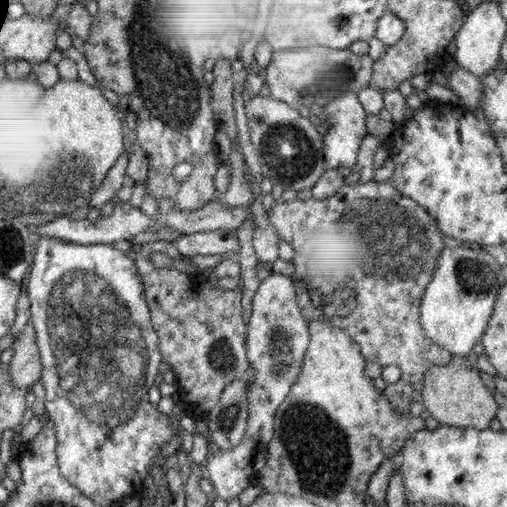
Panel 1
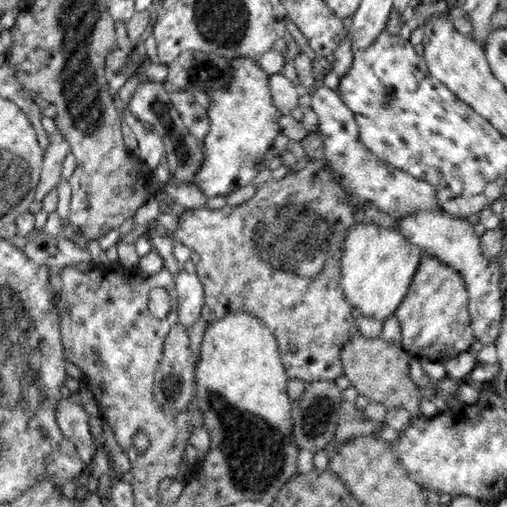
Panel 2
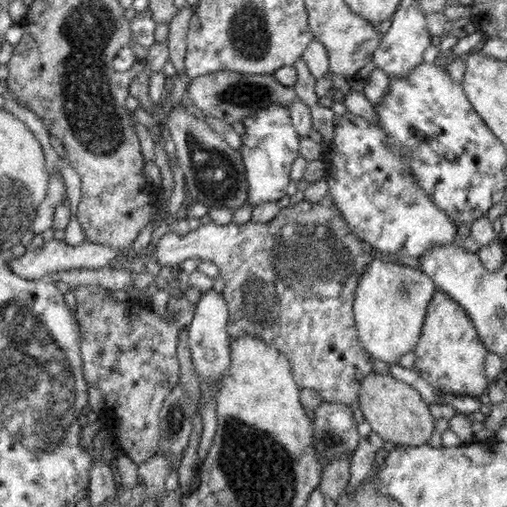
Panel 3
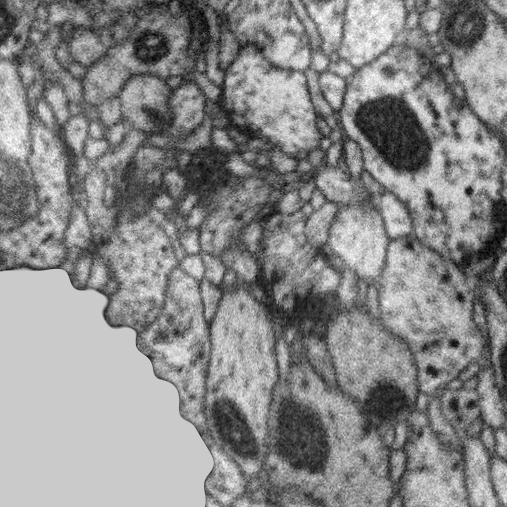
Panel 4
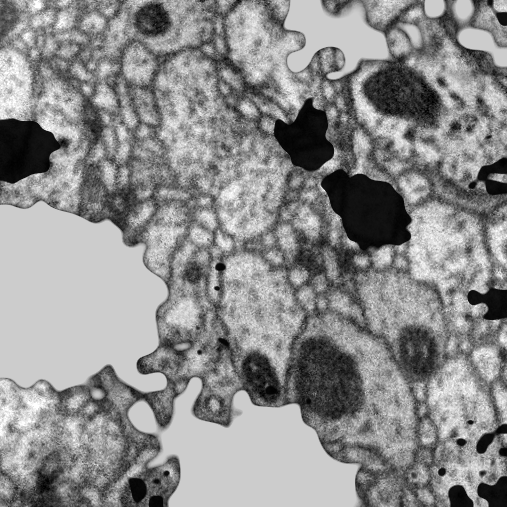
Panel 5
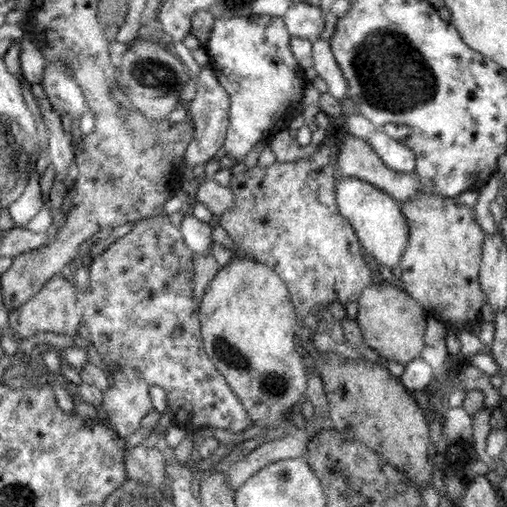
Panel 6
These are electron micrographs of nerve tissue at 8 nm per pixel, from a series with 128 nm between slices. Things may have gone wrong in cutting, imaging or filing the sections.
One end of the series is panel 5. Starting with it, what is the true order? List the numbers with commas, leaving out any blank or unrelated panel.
5, 4, 6, 2, 3, 1

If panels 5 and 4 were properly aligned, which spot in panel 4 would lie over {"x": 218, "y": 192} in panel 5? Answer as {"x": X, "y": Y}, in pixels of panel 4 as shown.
{"x": 197, "y": 218}

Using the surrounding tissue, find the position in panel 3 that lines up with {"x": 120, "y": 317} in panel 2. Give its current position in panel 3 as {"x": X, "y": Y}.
{"x": 133, "y": 336}

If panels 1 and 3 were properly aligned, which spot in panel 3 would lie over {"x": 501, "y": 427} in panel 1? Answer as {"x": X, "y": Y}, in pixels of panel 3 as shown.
{"x": 443, "y": 444}

